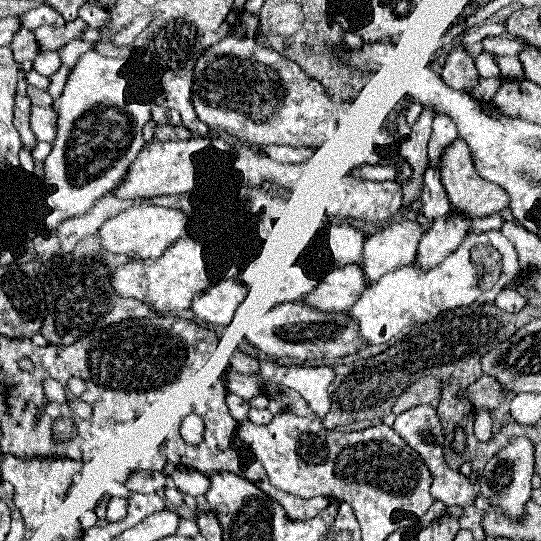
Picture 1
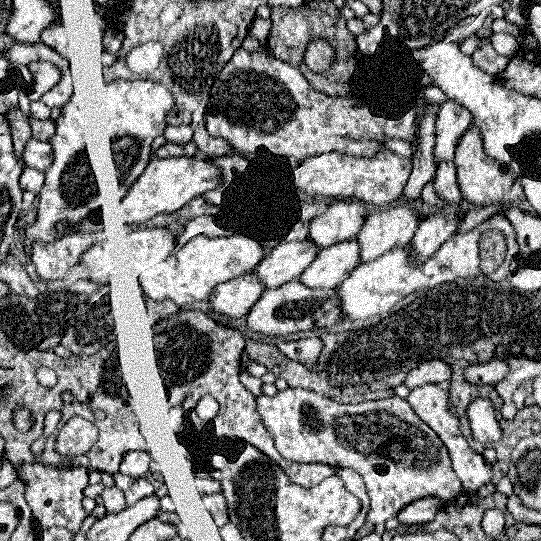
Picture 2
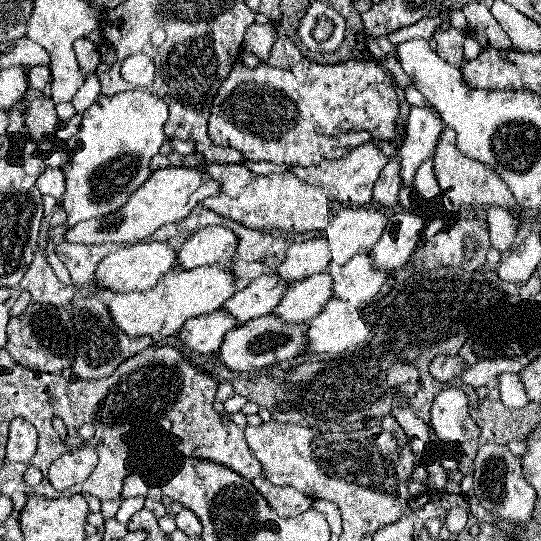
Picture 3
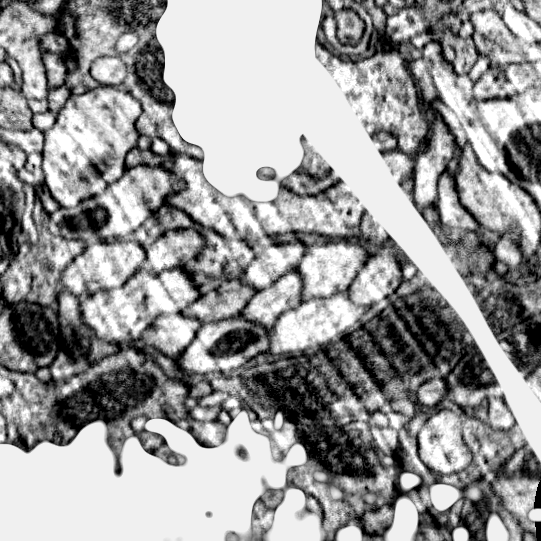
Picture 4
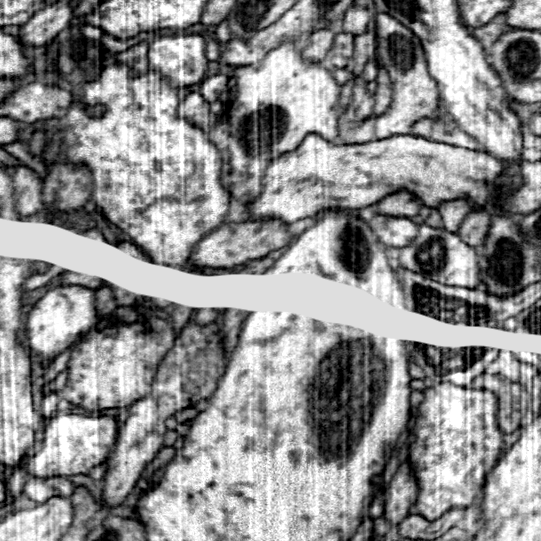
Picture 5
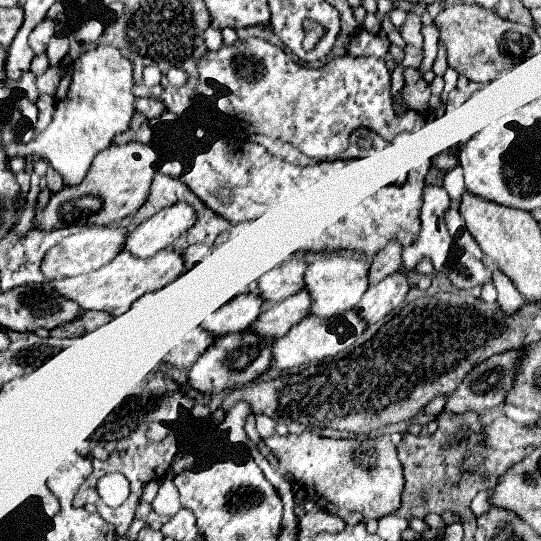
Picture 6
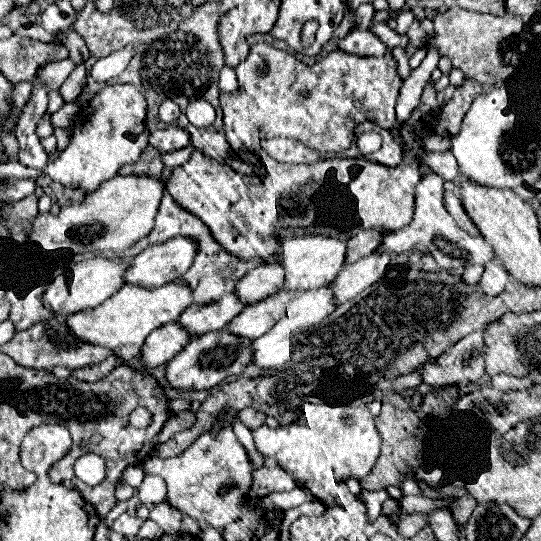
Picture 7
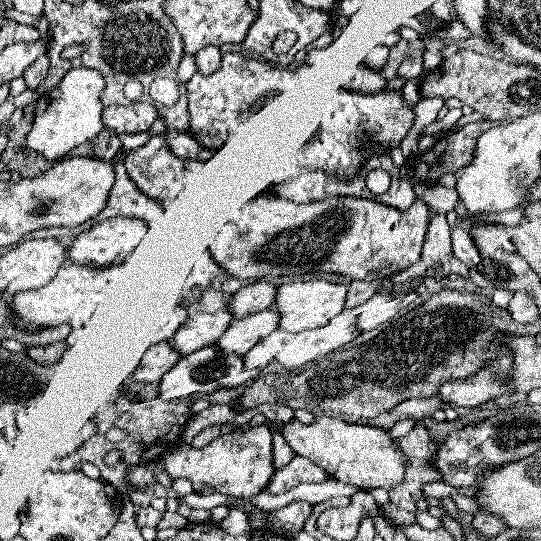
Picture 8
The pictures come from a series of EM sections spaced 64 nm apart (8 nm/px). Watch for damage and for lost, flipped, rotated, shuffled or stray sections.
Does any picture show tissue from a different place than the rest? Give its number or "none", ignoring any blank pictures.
5

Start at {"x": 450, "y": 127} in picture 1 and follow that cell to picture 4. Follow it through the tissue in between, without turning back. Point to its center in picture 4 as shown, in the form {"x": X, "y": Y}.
{"x": 435, "y": 159}

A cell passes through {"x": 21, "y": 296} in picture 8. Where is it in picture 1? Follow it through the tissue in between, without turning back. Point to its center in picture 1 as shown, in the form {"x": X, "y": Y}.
{"x": 164, "y": 284}

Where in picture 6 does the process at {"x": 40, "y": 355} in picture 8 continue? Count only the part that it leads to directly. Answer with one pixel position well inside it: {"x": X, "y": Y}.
{"x": 90, "y": 320}

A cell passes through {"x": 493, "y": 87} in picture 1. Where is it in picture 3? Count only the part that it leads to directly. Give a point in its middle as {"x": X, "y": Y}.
{"x": 450, "y": 44}

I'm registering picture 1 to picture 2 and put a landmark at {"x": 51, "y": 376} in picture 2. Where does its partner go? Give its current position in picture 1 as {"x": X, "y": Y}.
{"x": 32, "y": 365}

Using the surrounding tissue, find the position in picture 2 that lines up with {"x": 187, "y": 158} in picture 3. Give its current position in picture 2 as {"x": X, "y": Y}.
{"x": 180, "y": 149}

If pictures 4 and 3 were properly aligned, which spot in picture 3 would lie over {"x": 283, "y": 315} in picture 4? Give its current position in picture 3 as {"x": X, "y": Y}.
{"x": 305, "y": 318}

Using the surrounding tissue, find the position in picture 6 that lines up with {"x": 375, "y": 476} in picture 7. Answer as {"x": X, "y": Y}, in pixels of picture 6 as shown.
{"x": 392, "y": 509}

